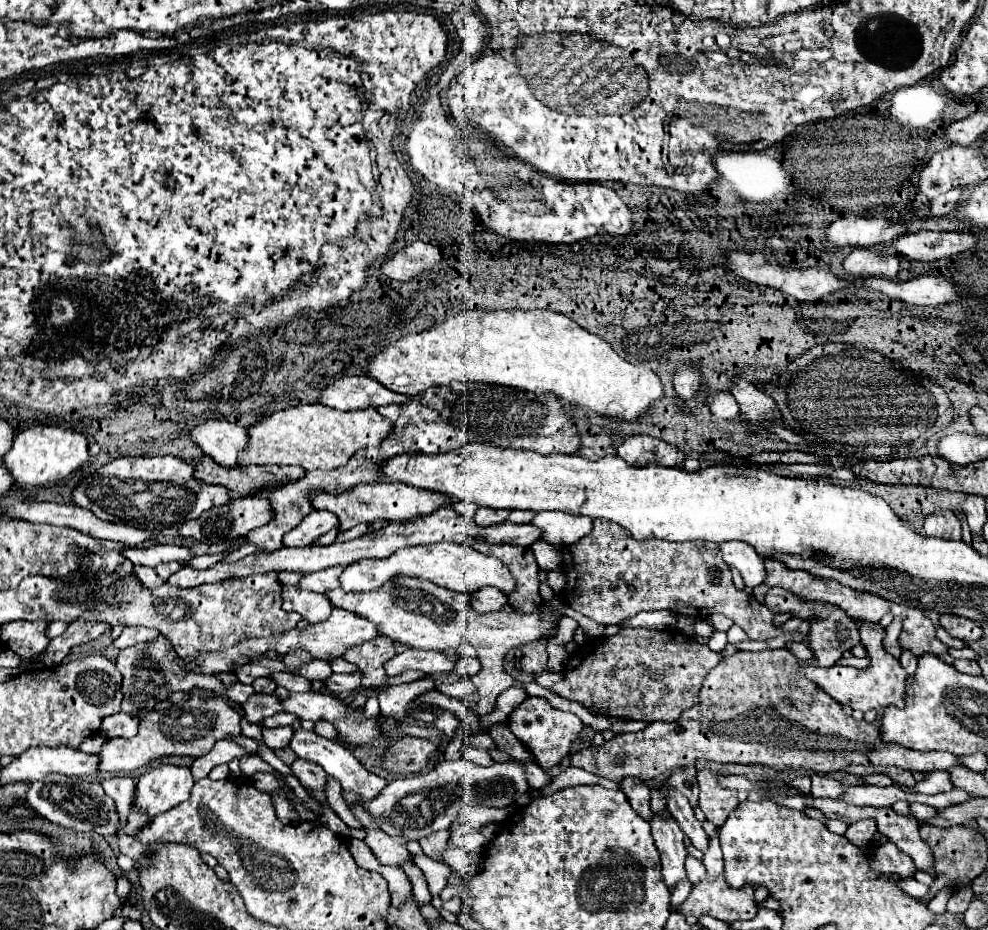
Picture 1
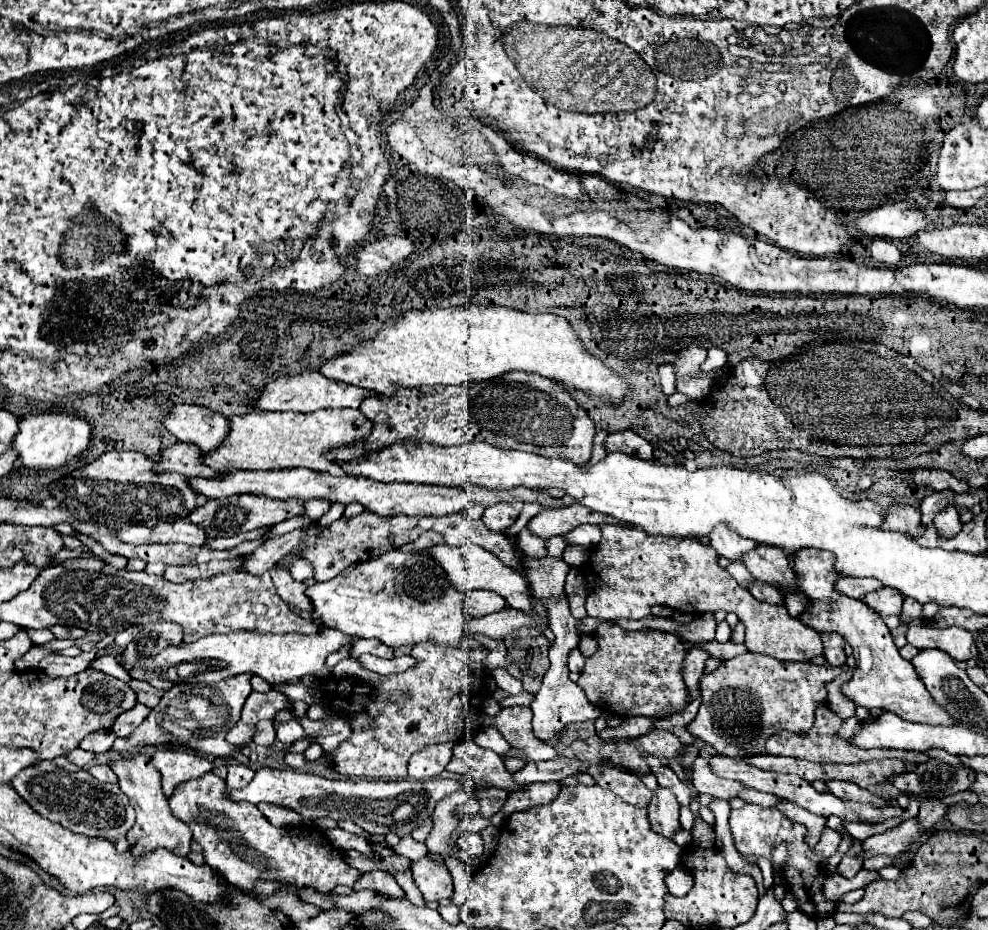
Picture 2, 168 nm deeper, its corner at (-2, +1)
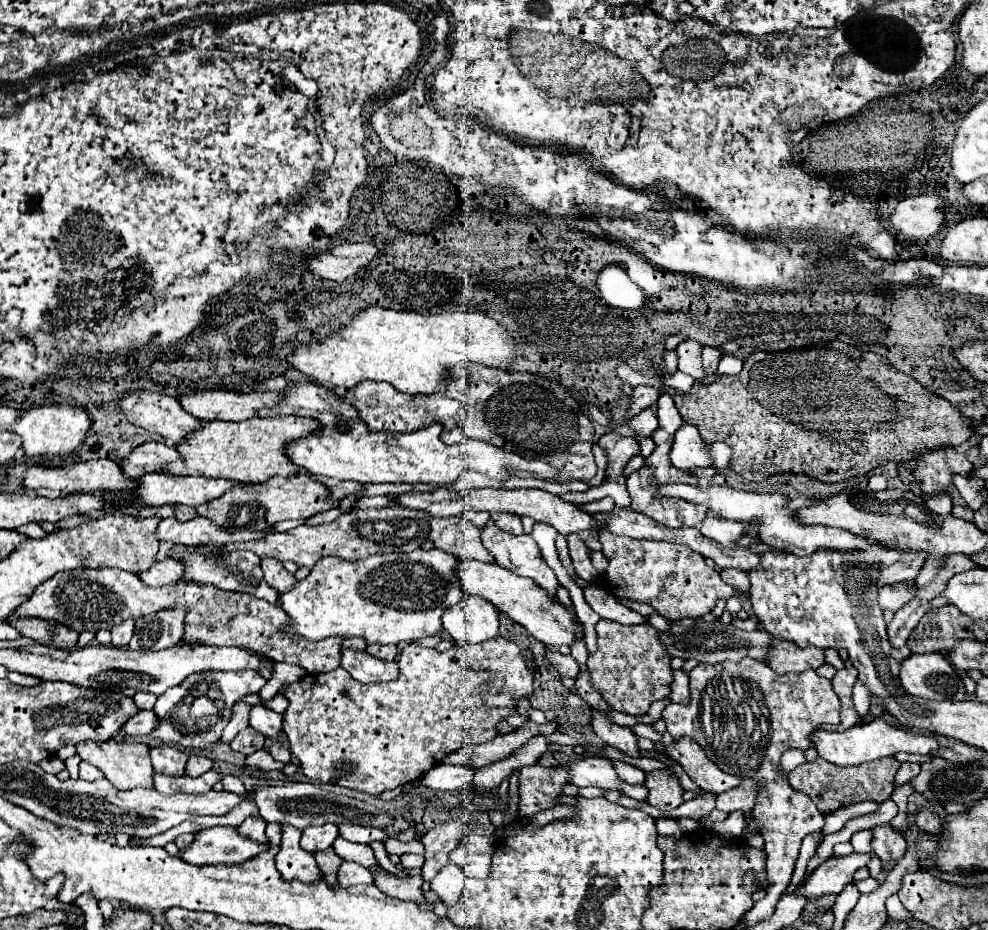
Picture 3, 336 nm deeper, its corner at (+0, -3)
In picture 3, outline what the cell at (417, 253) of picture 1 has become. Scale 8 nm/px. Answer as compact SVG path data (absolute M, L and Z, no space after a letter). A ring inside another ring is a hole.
M373 242L341 244L333 250L307 258L307 268L329 280L347 280L361 268L369 266L379 256L379 248Z

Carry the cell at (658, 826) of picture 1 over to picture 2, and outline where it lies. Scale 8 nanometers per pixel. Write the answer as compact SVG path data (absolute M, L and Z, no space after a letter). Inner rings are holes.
M657 788L653 792L653 800L647 810L649 810L651 828L657 834L671 838L671 834L675 830L679 830L679 826L681 826L679 824L679 806L677 806L677 798L673 798L671 790Z

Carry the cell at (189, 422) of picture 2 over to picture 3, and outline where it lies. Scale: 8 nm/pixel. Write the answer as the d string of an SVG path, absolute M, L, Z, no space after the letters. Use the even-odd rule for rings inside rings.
M137 390L123 398L121 408L131 424L161 434L171 444L185 442L185 438L203 424L203 420L183 410L179 398L147 390Z

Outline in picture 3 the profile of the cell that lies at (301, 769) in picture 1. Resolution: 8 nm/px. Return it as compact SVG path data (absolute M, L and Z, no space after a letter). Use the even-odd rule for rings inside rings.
M273 744L271 748L269 748L269 754L275 758L275 760L279 760L279 762L283 762L283 764L287 764L289 760L291 760L291 752L283 746L283 744Z

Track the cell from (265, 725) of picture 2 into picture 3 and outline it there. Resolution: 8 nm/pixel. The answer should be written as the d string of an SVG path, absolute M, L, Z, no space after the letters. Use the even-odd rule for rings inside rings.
M249 726L249 728L245 728L245 730L241 730L241 732L237 734L237 738L231 742L231 748L233 748L233 750L239 750L239 752L243 752L243 754L253 754L255 750L261 748L259 736L261 736L261 734L255 732L255 730Z

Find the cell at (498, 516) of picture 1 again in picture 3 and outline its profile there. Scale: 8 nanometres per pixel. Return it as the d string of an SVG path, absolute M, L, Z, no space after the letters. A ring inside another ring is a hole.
M499 514L497 518L493 518L495 526L503 532L509 532L509 534L523 534L523 528L521 528L521 520L519 516L515 514Z

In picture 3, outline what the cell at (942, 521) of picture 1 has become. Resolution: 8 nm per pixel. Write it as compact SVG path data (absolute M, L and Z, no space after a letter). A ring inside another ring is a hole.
M939 494L939 496L929 496L927 498L927 508L937 514L937 516L943 516L947 518L951 514L951 498L947 494Z

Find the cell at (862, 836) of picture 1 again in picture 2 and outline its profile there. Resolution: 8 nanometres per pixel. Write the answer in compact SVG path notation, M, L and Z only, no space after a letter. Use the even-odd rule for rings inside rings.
M853 842L853 844L851 844L851 850L843 856L843 860L841 860L839 868L837 868L841 876L845 876L845 878L853 878L853 876L863 868L863 860L855 858L857 852L861 852L861 842Z

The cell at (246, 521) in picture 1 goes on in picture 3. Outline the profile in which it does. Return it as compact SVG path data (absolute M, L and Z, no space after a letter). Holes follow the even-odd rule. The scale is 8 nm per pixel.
M299 474L293 478L281 478L275 476L263 484L253 484L253 486L237 486L235 490L227 490L221 498L203 504L203 506L177 506L175 516L181 522L187 522L195 516L205 516L213 520L217 526L223 526L229 532L237 530L253 530L253 532L263 532L275 522L281 520L305 520L317 512L325 512L329 508L337 508L339 502L333 502L327 488L321 482L311 480L307 474Z

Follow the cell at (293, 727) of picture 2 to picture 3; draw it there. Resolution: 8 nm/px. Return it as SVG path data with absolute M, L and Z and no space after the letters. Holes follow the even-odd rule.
M263 704L253 706L249 724L251 724L257 732L261 732L263 736L273 738L273 740L277 740L279 734L283 732L283 716L277 714L277 712L273 712L273 710L269 710L269 708L265 708Z

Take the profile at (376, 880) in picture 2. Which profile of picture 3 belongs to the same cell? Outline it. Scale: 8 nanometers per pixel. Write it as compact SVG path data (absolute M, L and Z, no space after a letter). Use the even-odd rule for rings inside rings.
M343 862L339 868L339 882L341 882L341 886L357 886L357 884L373 886L375 876L367 868L363 868L355 862Z

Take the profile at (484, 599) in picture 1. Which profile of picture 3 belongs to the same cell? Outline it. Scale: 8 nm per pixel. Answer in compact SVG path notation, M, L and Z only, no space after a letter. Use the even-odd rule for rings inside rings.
M467 594L443 614L443 628L457 644L479 644L499 636L499 610L489 600Z

